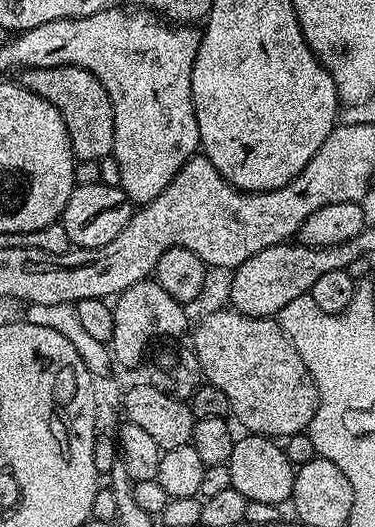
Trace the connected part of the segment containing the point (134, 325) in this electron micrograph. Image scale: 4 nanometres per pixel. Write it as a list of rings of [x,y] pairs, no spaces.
[[[154,278],[142,279],[137,285],[129,285],[129,289],[117,296],[113,303],[113,337],[110,341],[111,353],[116,364],[123,367],[135,367],[143,359],[147,346],[158,335],[188,334],[189,324],[186,321],[184,304],[179,303]]]

